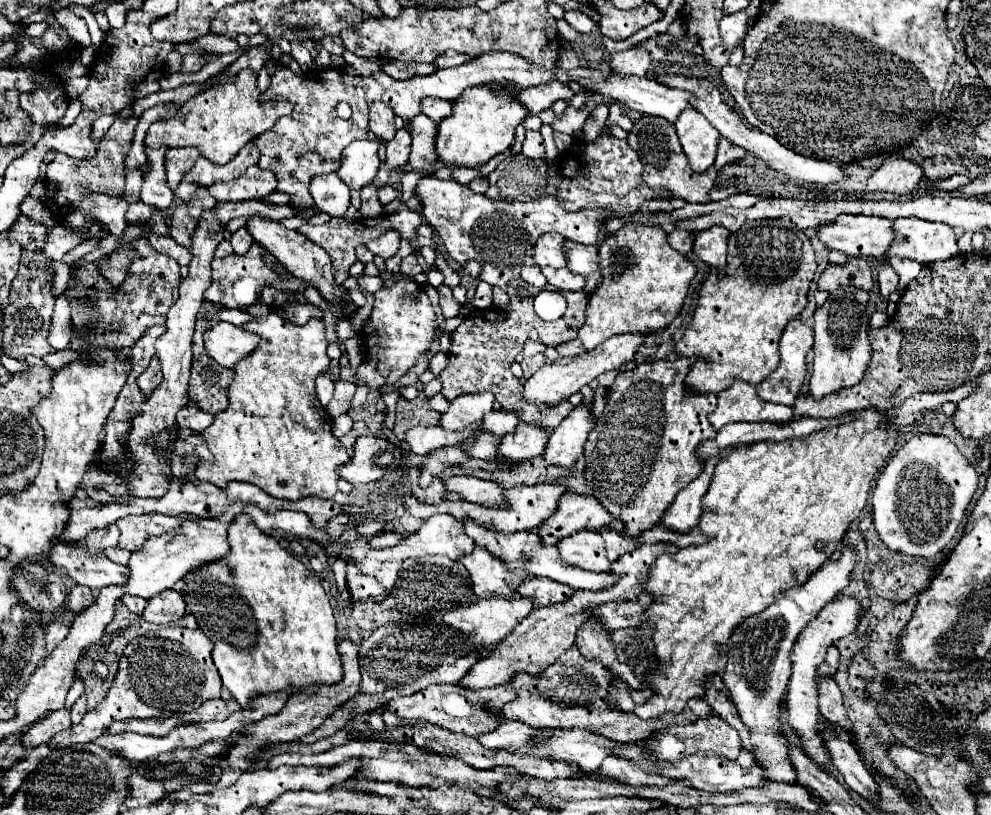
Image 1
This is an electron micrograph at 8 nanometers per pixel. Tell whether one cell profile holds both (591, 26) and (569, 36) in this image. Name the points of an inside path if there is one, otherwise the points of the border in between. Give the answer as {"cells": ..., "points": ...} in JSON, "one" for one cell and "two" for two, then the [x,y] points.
{"cells":"two","points":[[563,19],[567,20],[568,24],[570,24],[570,26],[573,26],[578,32],[580,32],[581,35]]}

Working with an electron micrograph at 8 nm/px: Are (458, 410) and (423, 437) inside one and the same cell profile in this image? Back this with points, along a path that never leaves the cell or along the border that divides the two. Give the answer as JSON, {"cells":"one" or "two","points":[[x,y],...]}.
{"cells":"two","points":[[439,425],[442,426],[442,428],[451,431],[460,431],[464,428],[473,427]]}

